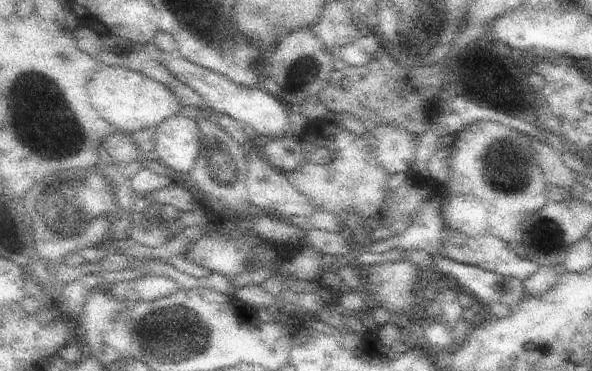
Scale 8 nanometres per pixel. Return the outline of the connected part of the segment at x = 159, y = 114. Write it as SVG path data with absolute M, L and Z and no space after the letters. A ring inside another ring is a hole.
M97 58L96 64L88 88L91 105L100 117L113 123L118 130L132 134L140 129L156 128L165 119L182 114L184 105L178 101L172 89L160 81L124 66L108 67L100 58Z

